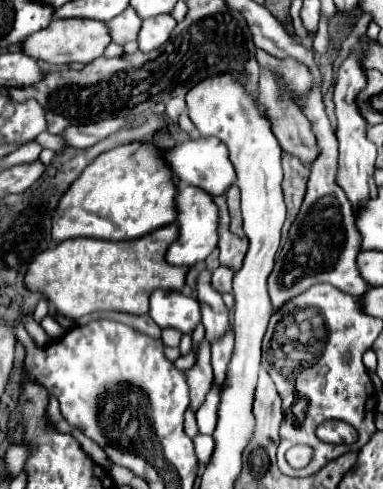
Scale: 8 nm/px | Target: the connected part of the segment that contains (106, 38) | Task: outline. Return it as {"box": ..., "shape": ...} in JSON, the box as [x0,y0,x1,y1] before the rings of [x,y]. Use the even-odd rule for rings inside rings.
{"box":[23,18,111,64],"shape":[[[53,18],[53,22],[45,30],[39,30],[37,34],[29,36],[23,42],[23,52],[51,64],[69,64],[69,62],[89,64],[105,52],[109,42],[111,42],[111,34],[105,22],[87,20],[87,18],[69,18],[69,20]]]}

